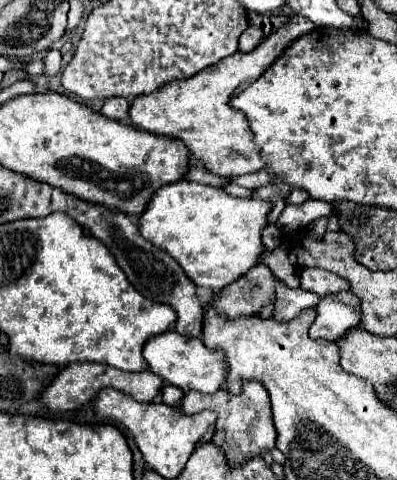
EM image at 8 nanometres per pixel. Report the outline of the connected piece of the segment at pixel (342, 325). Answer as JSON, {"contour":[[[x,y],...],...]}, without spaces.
{"contour":[[[353,292],[329,294],[321,298],[317,306],[317,320],[311,326],[311,338],[337,342],[359,324],[361,324],[359,298]]]}

